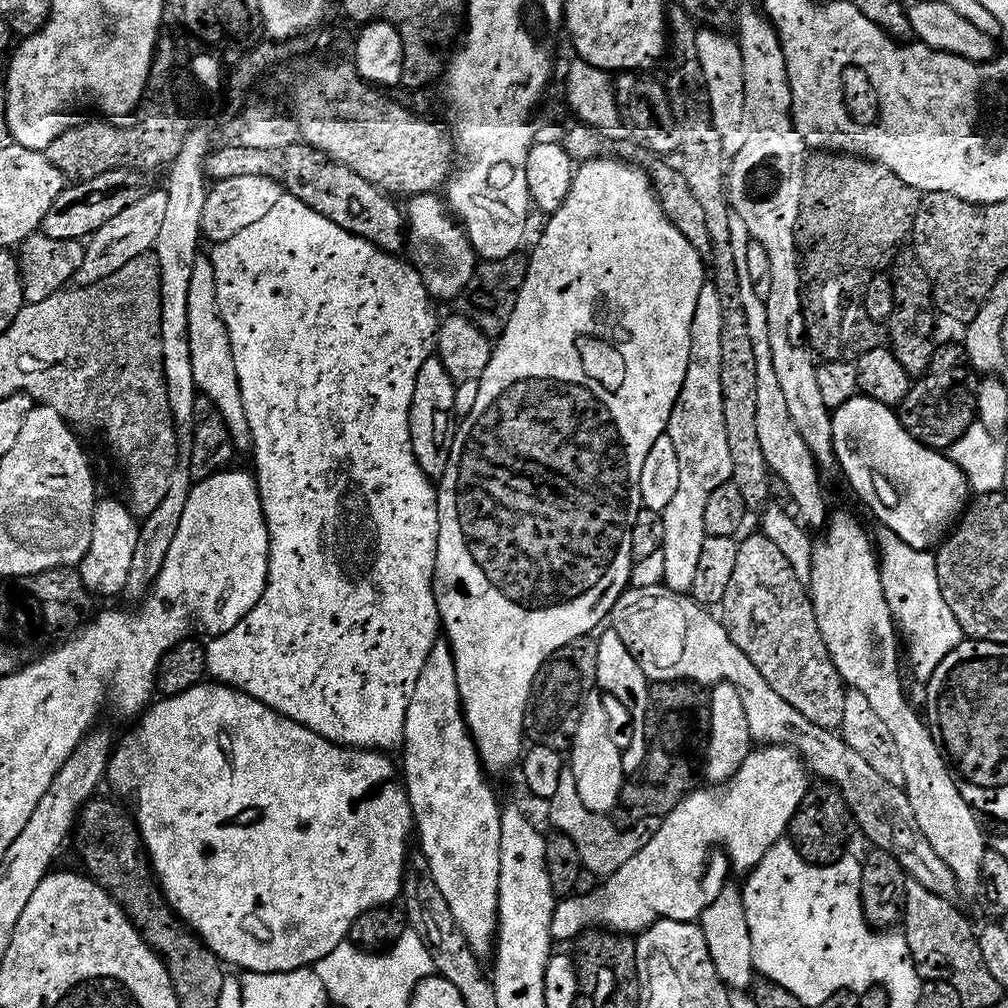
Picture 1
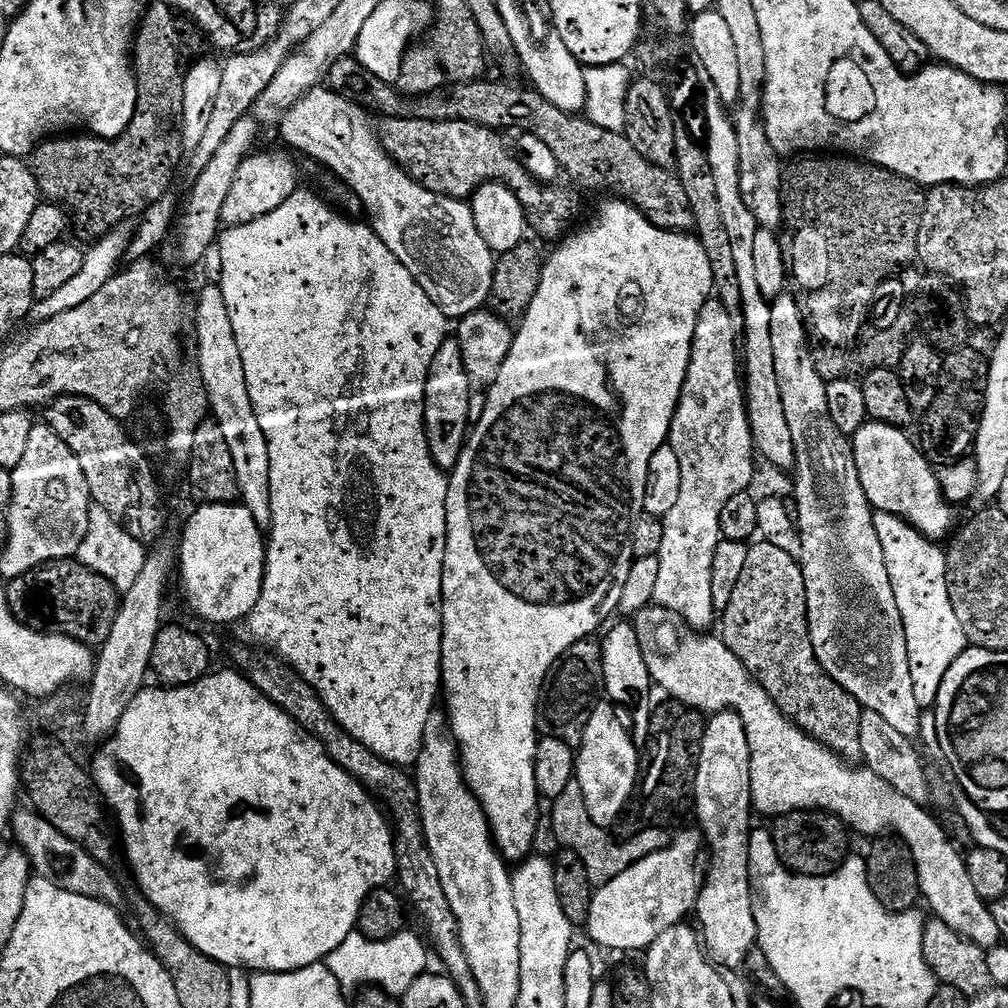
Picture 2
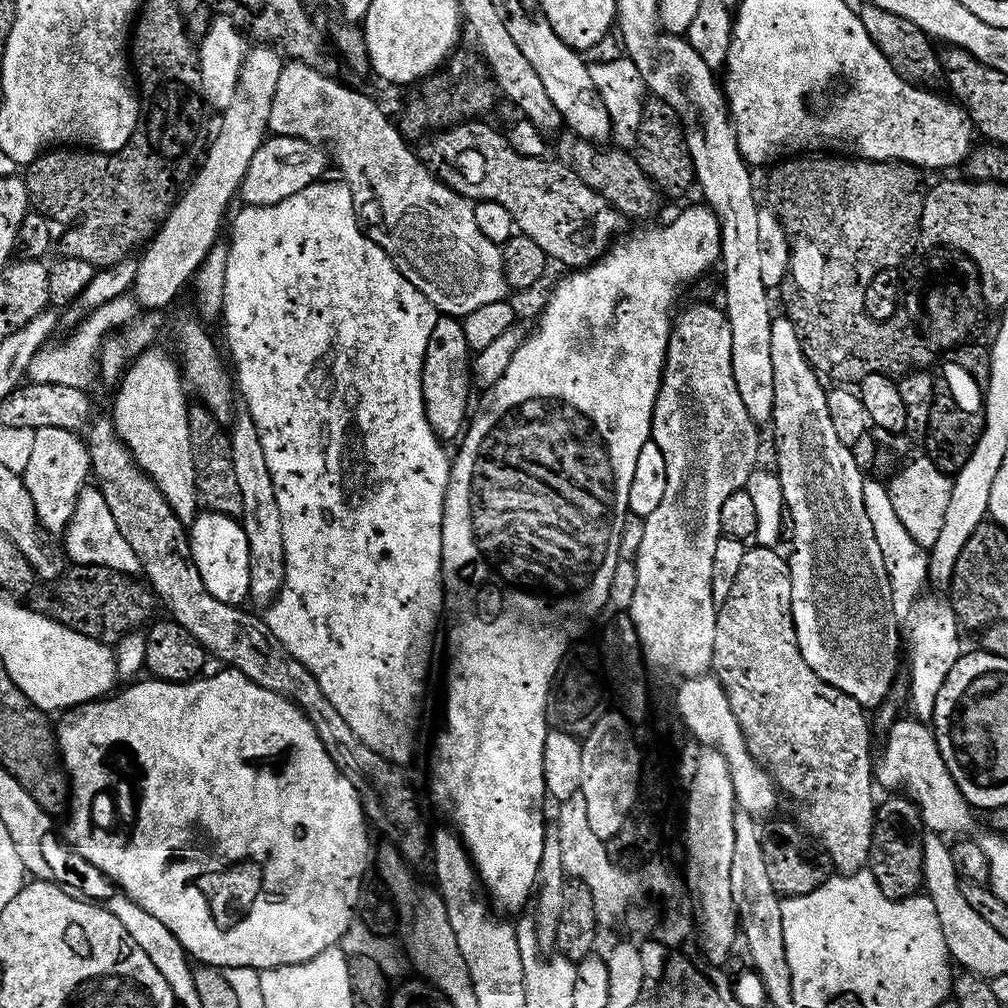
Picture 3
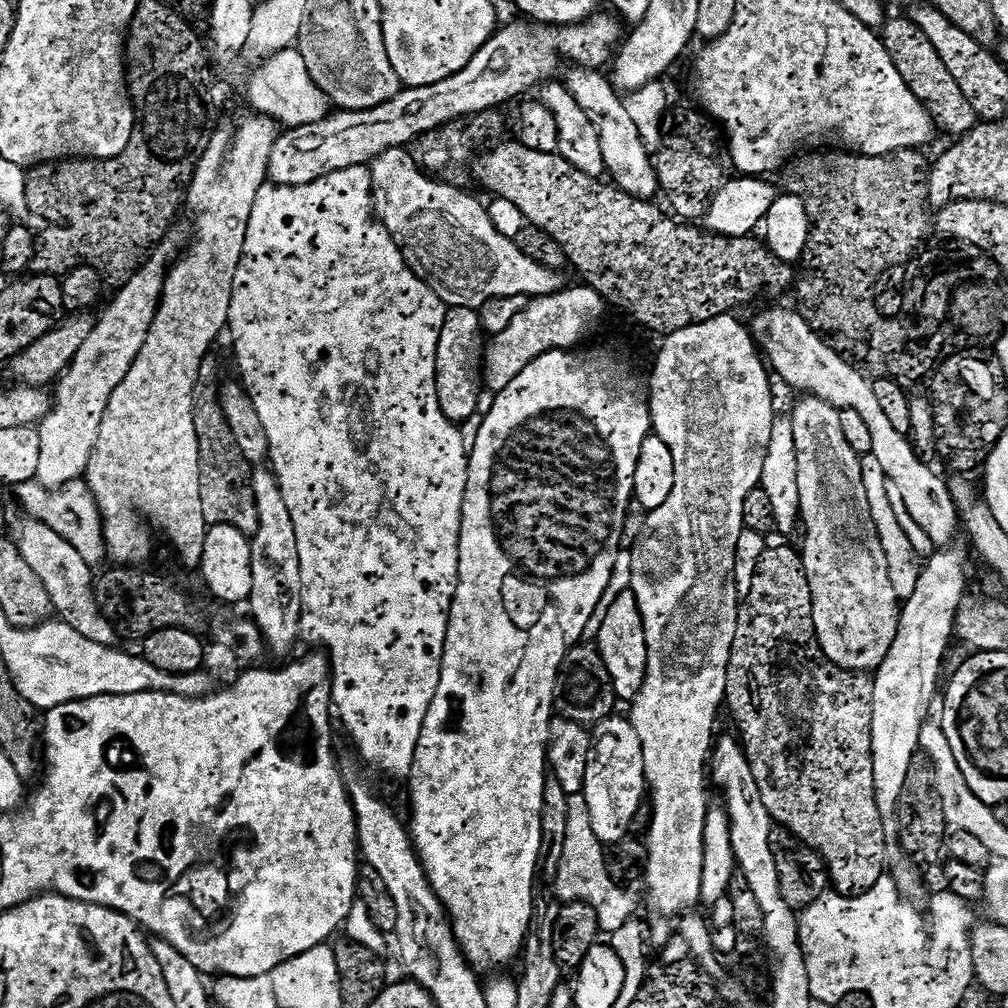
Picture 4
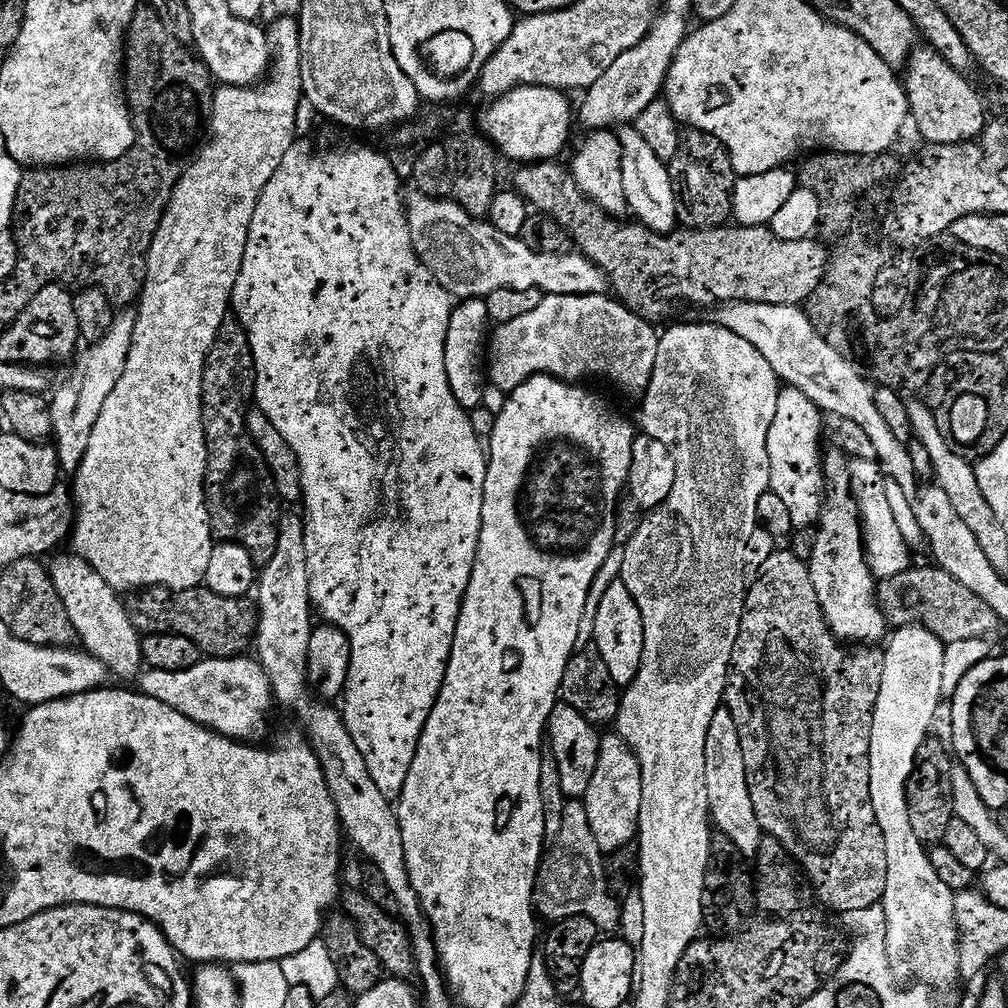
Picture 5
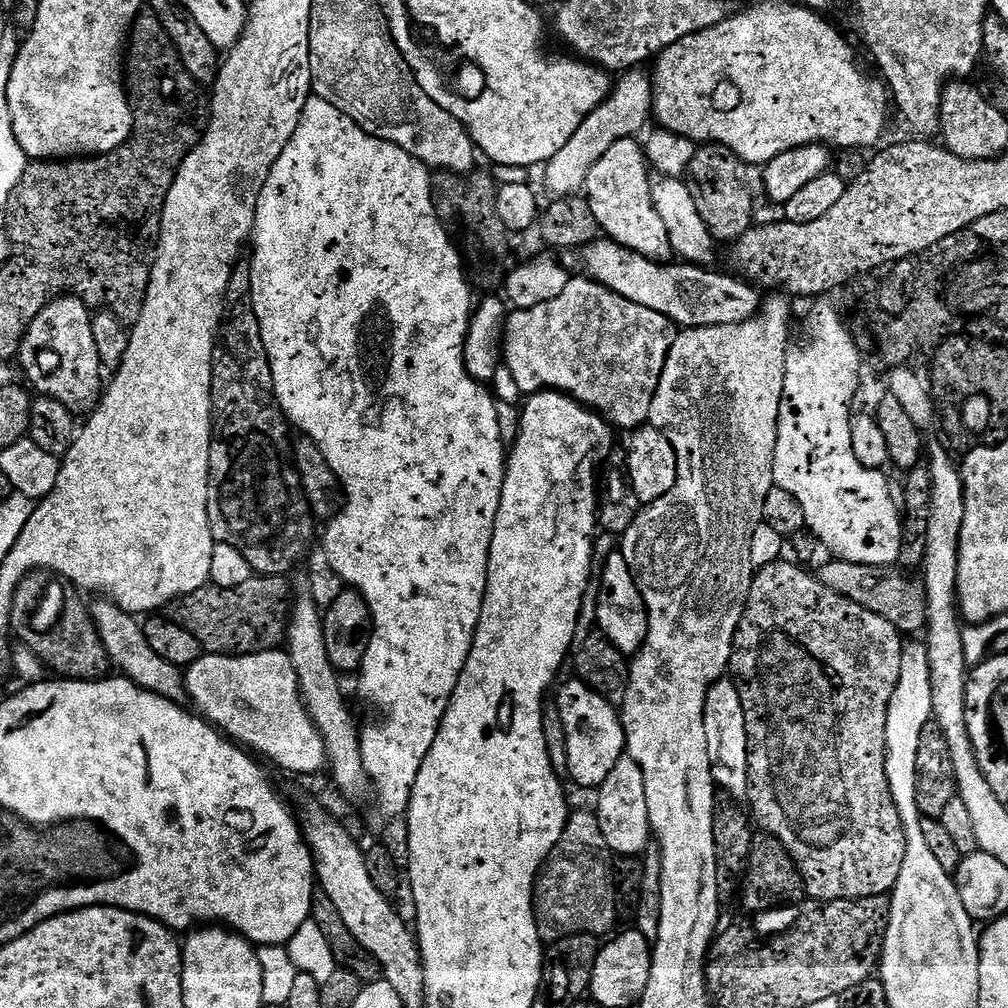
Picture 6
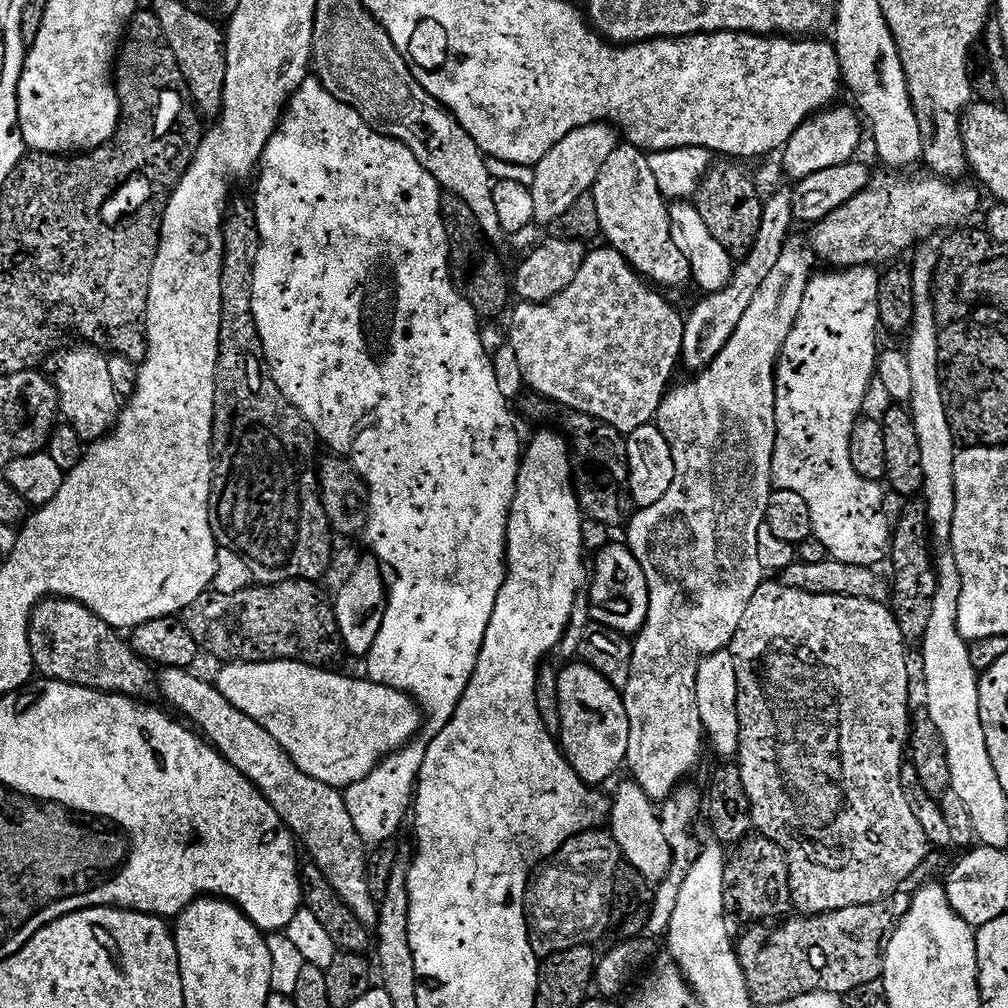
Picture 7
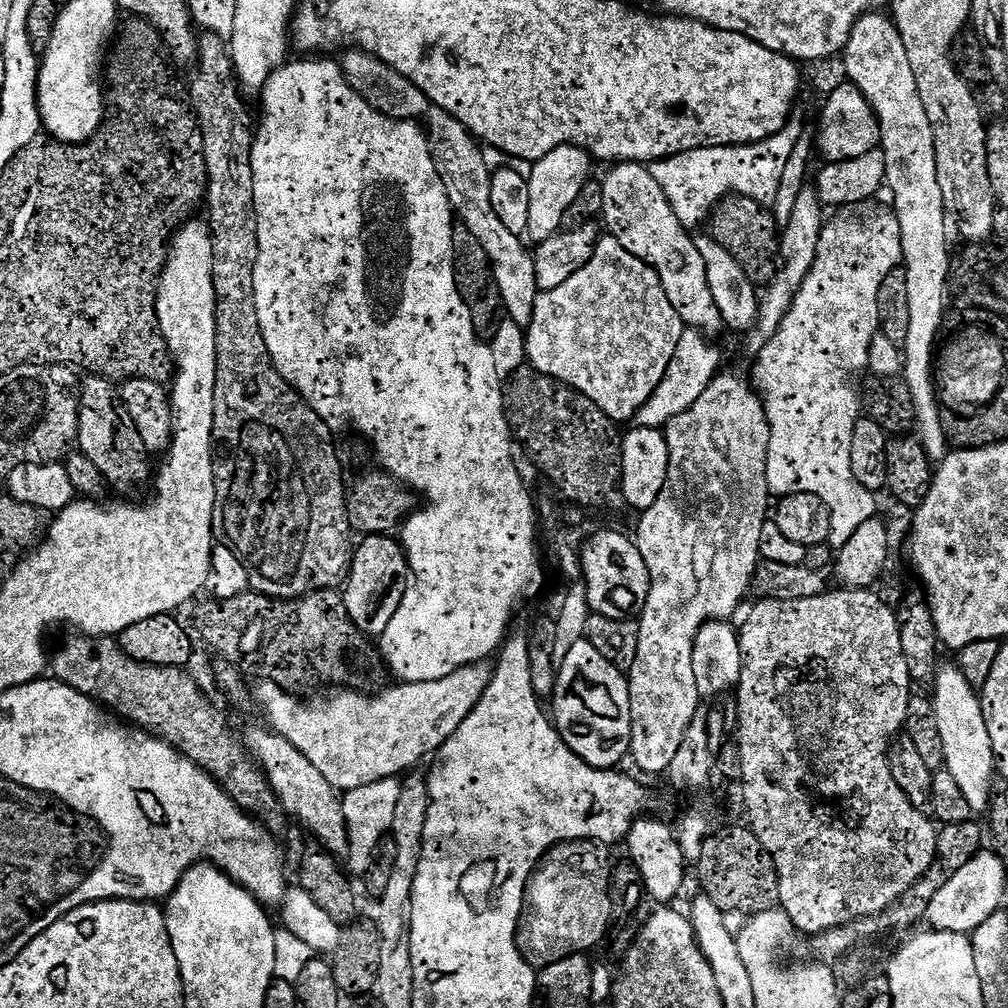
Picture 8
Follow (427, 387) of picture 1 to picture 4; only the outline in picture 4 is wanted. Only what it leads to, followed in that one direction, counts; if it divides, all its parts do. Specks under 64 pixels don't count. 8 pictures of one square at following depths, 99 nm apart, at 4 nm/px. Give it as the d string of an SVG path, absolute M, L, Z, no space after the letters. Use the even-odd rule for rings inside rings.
M468 307L448 309L439 335L438 354L436 355L436 385L438 386L439 405L448 420L455 424L470 419L478 410L480 392L483 393L483 360L486 336L479 313Z

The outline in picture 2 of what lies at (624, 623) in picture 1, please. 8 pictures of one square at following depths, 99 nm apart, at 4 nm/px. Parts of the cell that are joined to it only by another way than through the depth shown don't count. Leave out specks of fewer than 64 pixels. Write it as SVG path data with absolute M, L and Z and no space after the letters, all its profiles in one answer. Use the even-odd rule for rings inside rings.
M644 606L640 609L642 609L641 612L637 614L636 620L634 619L634 627L638 634L638 646L642 650L642 658L646 662L646 670L652 675L653 685L655 685L659 691L661 688L662 691L669 692L667 695L671 697L671 699L678 700L681 704L688 704L697 710L703 709L705 713L708 711L708 714L715 714L728 709L736 712L742 718L742 722L746 726L746 742L750 742L750 786L752 787L752 806L759 815L761 812L764 816L775 818L785 816L787 812L807 812L809 810L815 810L818 812L831 812L833 816L843 820L845 825L847 825L853 833L861 832L864 836L880 836L883 832L897 832L897 834L901 836L899 839L902 841L903 847L908 849L908 855L911 856L912 863L916 865L916 877L920 883L920 895L925 901L928 899L929 906L936 911L933 912L935 919L946 922L946 926L950 926L958 935L964 936L970 942L974 942L979 948L987 950L997 947L997 945L1001 943L998 922L994 922L991 907L989 907L985 900L978 898L978 890L974 890L974 882L970 882L970 874L968 873L968 865L965 857L963 855L959 856L959 854L956 853L955 846L952 845L951 840L948 838L947 834L944 833L943 828L936 822L935 818L923 808L925 805L921 803L921 801L906 798L906 794L894 790L890 786L890 782L886 782L878 774L874 774L872 769L867 766L852 768L856 766L845 762L837 753L827 748L825 744L821 744L819 740L815 740L815 738L809 736L807 732L804 732L801 728L797 728L796 725L784 715L784 712L781 711L776 703L772 701L770 696L766 694L766 690L756 681L755 676L748 673L748 667L725 646L723 639L721 639L719 635L708 636L712 634L701 634L699 631L689 628L688 623L686 623L680 615L670 614L666 609L659 606Z

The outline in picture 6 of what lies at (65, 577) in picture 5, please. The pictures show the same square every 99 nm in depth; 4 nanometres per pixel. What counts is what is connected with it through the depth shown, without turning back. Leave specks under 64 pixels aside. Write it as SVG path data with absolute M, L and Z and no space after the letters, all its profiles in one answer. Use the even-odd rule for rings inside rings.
M100 598L91 605L92 622L106 648L106 654L113 665L121 668L127 679L133 680L140 688L164 696L167 700L177 702L185 699L184 678L181 669L176 668L166 658L158 658L154 650L150 650L150 642L146 642L141 621L131 612L124 612L107 598Z

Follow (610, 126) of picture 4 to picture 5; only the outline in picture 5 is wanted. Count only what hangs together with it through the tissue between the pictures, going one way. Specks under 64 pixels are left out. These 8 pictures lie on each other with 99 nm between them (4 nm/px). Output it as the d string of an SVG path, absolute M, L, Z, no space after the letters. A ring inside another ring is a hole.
M623 125L618 132L623 154L624 190L631 211L641 223L664 235L677 229L678 210L682 208L675 177L665 161L656 156L637 127Z

